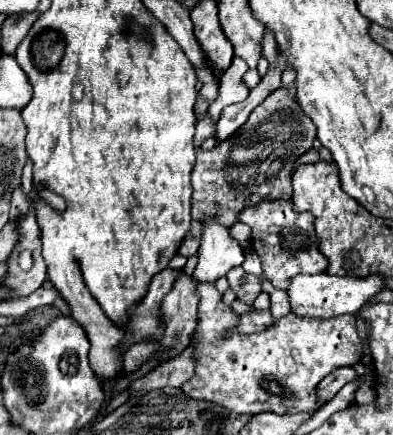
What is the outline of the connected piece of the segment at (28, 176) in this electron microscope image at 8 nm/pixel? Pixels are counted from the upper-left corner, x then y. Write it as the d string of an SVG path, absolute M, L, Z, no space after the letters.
M28 160L23 168L23 175L21 180L23 192L25 193L25 196L27 197L27 201L29 201L29 203L30 203L29 193L31 192L32 189L32 168L33 168L32 162Z

